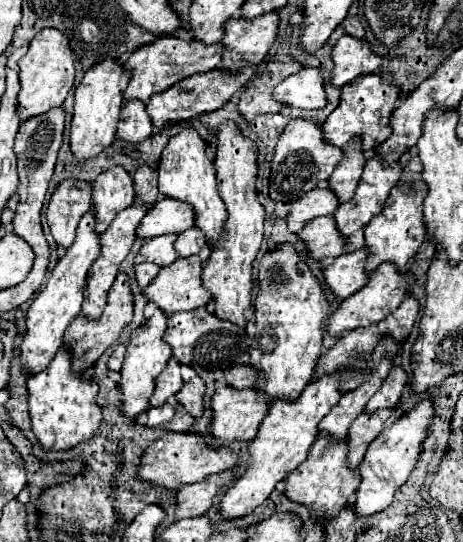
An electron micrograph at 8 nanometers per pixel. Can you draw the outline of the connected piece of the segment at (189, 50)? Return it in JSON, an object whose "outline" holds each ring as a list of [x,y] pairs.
{"outline":[[[159,37],[149,45],[139,47],[137,51],[131,53],[131,57],[125,63],[125,69],[131,73],[129,87],[123,93],[123,101],[139,99],[149,103],[151,95],[167,91],[171,85],[177,81],[191,77],[195,73],[205,73],[211,69],[217,69],[221,63],[221,43],[217,45],[201,45],[201,41],[181,41],[173,37]]]}

